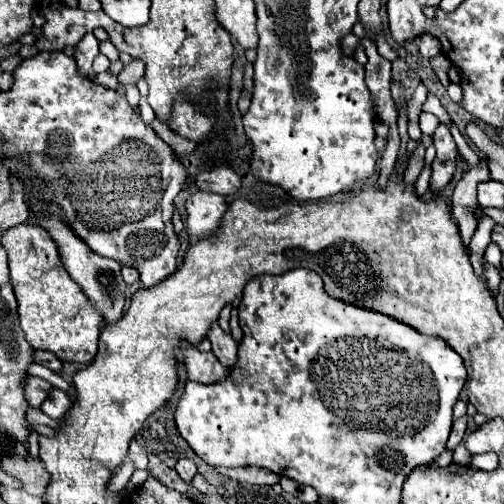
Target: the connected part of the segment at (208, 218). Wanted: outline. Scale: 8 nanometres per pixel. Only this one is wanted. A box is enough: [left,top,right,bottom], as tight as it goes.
[186,191,228,239]

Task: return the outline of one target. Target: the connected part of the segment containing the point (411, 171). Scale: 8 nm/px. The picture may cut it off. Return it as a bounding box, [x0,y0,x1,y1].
[406,141,424,185]

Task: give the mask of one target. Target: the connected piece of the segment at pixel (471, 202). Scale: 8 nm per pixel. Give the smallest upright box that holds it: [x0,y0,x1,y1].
[450,161,490,249]

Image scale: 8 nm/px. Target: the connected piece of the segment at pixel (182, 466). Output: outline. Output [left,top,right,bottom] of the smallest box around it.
[174,459,196,483]

